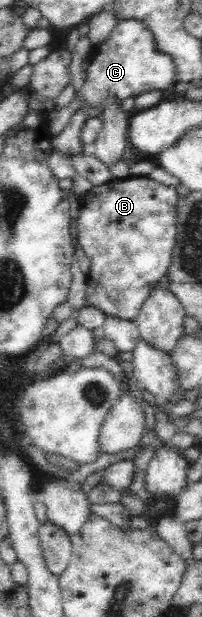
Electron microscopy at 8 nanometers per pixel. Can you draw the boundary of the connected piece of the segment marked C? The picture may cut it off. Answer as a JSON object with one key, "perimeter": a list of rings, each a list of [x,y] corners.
{"perimeter":[[[123,19],[114,27],[114,31],[98,45],[94,45],[95,48],[88,53],[87,68],[84,75],[83,86],[79,89],[79,103],[78,111],[72,113],[72,117],[66,125],[66,127],[57,135],[52,138],[51,144],[54,150],[63,153],[64,155],[80,155],[84,153],[84,142],[82,142],[82,128],[88,121],[89,111],[91,107],[98,107],[102,105],[102,101],[106,101],[108,97],[113,99],[130,99],[137,95],[140,95],[146,91],[165,91],[176,84],[175,79],[175,65],[171,55],[160,51],[160,48],[156,45],[154,34],[150,31],[150,28],[139,19]]]}

